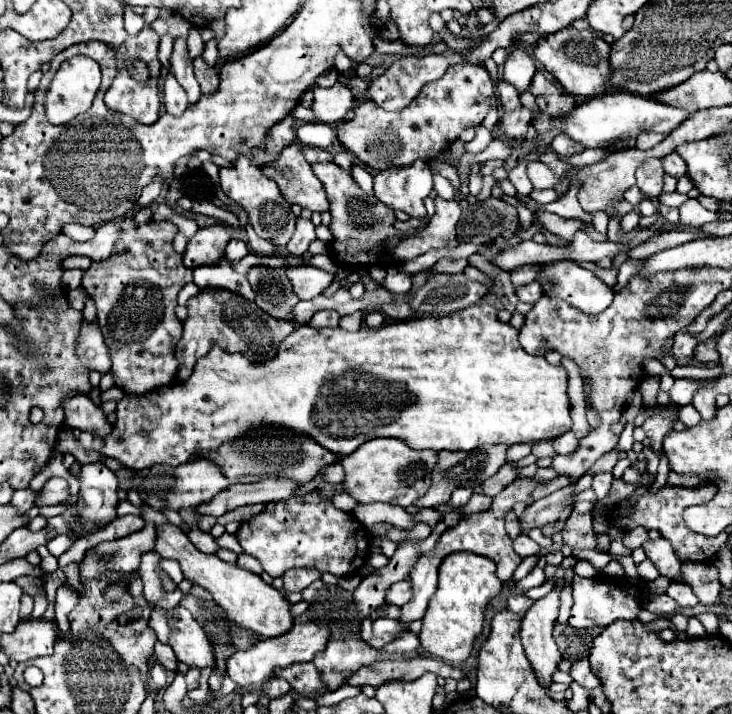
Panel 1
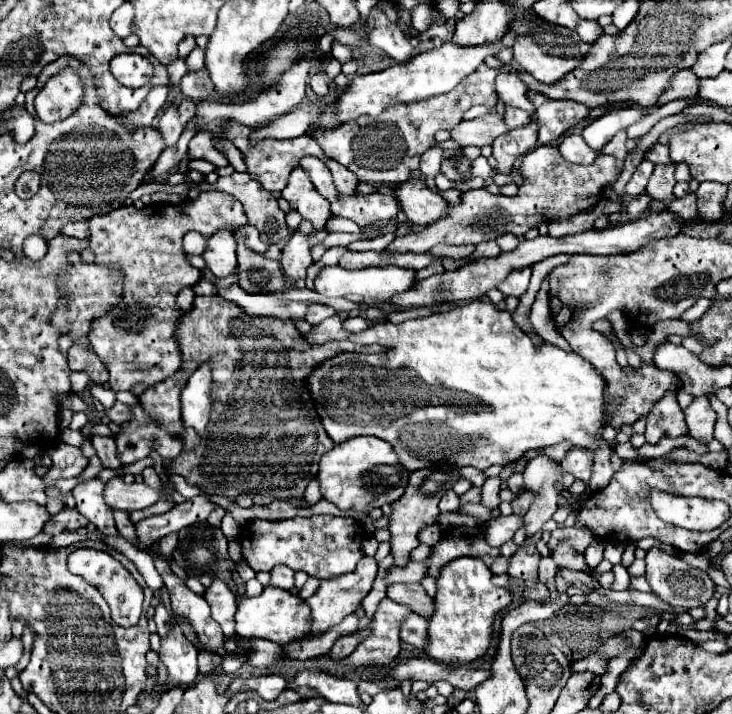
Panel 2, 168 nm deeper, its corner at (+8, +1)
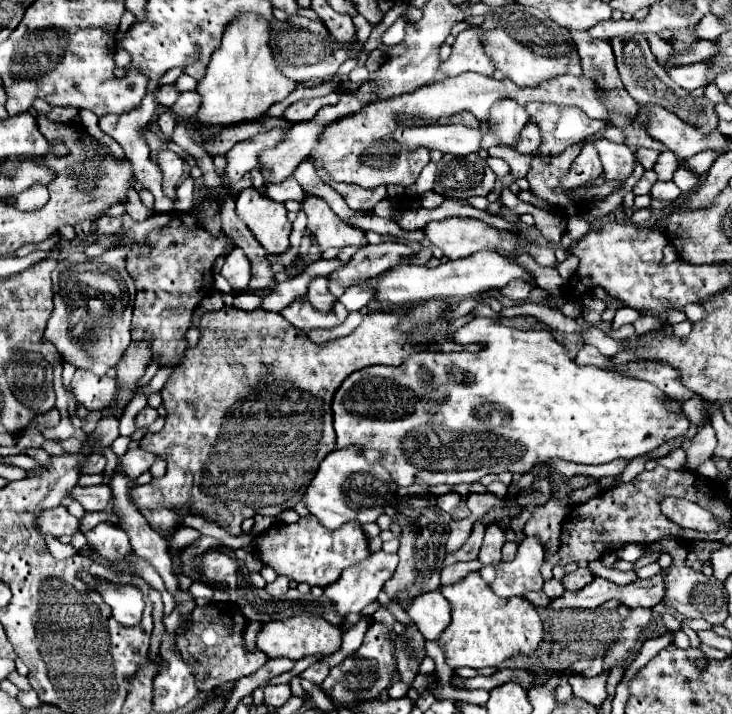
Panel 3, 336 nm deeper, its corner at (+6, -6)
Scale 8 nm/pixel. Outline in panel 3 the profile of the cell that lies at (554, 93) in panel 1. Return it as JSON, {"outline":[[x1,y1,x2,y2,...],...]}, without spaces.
{"outline":[[529,103,525,109,541,129,541,155,559,155,565,147,579,143,607,127,607,123,589,119,575,107]]}

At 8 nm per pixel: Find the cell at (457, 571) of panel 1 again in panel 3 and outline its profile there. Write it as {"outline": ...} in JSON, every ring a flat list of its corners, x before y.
{"outline":[[477,571,457,583,441,587,441,593,451,603,453,615,449,627,439,637,439,645,443,647,445,661,451,669,497,667,513,655,533,655,539,649,543,641,543,621,527,599,497,597]]}

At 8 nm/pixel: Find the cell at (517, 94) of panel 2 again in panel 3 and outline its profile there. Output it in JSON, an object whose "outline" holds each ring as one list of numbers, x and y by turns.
{"outline":[[501,99,491,107,489,113,491,117,487,123,489,123,489,129,493,129,497,135,497,145,515,149,515,145,519,143,521,129,529,121,525,107,521,107,511,99]]}

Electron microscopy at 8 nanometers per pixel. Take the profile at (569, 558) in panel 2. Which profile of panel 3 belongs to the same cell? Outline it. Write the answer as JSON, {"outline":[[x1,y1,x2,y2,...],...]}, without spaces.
{"outline":[[575,571,563,577,563,585,567,591,581,591,587,583,591,583,593,575,589,571]]}

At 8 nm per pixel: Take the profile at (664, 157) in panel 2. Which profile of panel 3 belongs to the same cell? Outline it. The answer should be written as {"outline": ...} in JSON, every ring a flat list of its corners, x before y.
{"outline":[[637,149,635,155,637,155,637,161,643,165,643,169,653,169,659,153,653,149]]}

